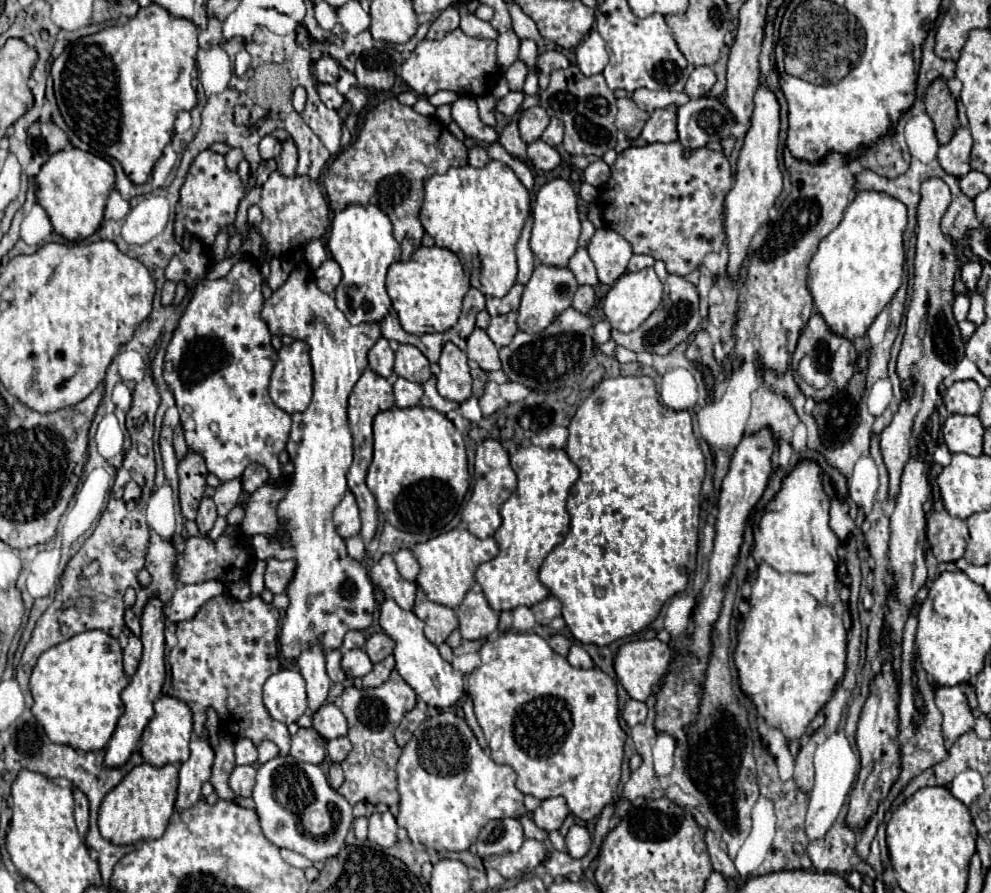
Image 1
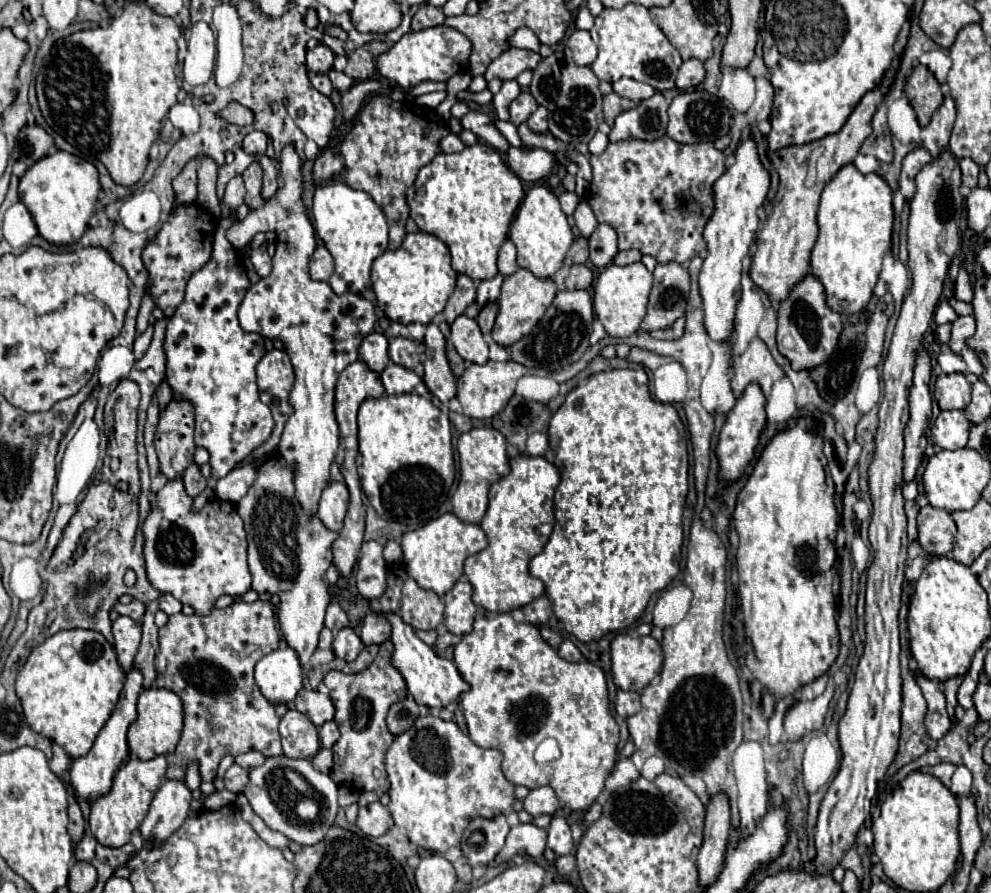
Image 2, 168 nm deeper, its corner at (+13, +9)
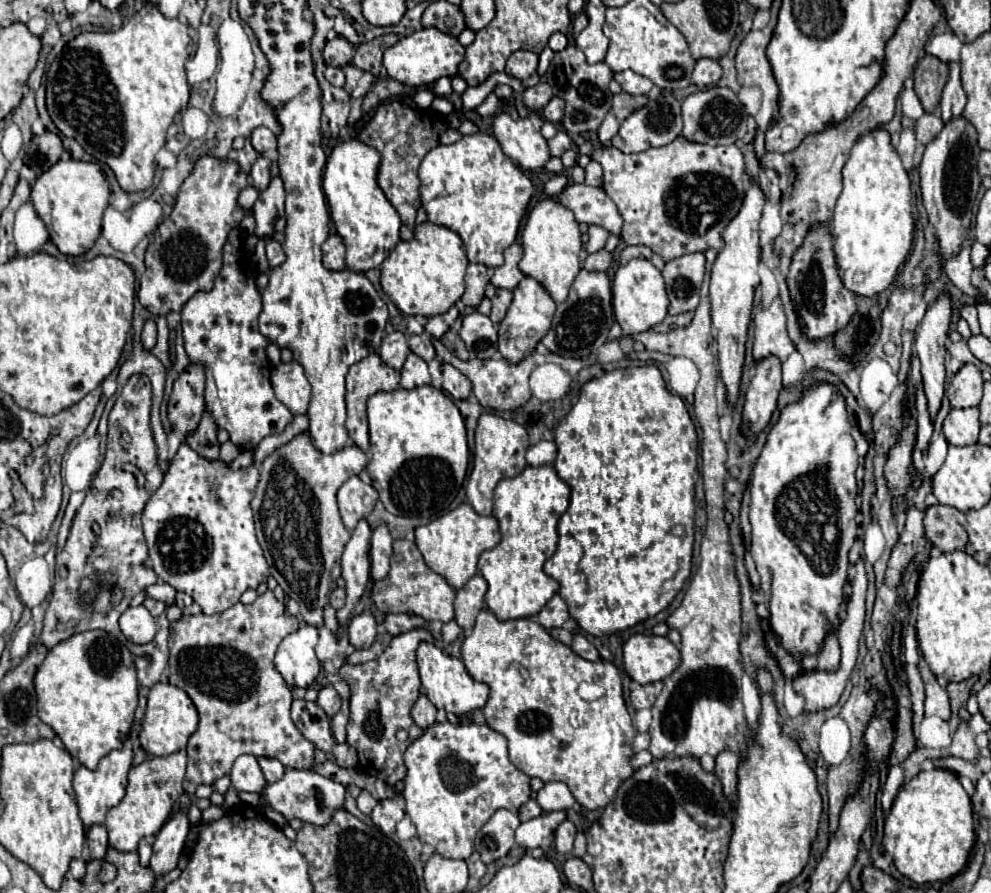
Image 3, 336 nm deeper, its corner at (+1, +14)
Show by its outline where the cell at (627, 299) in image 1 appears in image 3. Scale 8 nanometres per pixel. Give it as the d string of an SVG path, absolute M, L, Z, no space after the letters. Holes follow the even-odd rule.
M636 258L630 260L626 266L620 266L612 282L612 308L616 322L622 326L626 336L646 332L658 322L662 322L668 312L668 296L662 272L650 260L644 258Z

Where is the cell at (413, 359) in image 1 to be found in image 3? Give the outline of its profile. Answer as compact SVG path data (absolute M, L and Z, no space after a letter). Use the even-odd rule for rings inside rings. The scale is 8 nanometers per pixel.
M420 334L420 336L410 336L408 338L408 348L416 354L416 356L420 356L422 360L426 360L426 362L430 362L434 356L436 356L436 350L434 350L434 346L432 346L432 338L428 336L428 334Z

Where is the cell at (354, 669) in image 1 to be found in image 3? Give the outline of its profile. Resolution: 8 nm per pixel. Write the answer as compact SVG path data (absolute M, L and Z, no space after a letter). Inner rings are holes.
M358 614L350 620L348 624L348 638L350 644L360 650L360 648L370 648L372 642L376 640L376 620L372 614Z

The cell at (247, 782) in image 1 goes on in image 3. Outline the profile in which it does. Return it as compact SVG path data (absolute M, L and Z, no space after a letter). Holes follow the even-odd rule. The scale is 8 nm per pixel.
M240 756L230 772L232 786L238 792L258 792L266 784L264 774L254 756Z

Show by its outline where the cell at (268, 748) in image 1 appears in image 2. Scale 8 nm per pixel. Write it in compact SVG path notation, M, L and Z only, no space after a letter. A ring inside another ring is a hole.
M248 751L248 753L244 753L244 755L240 755L240 757L236 757L236 763L240 765L240 767L244 767L246 771L250 771L250 767L260 767L262 763L264 763L264 755L262 753L258 753L258 751Z

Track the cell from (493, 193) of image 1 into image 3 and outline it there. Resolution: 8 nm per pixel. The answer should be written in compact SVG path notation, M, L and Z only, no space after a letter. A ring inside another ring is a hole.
M478 132L472 136L462 136L458 142L450 146L440 144L424 156L418 176L422 182L420 198L422 198L424 210L428 212L428 220L432 224L454 230L462 238L466 256L470 262L478 262L488 268L502 266L504 250L516 242L520 220L526 214L534 186L530 178L502 152L502 148L498 146L498 140L492 134Z

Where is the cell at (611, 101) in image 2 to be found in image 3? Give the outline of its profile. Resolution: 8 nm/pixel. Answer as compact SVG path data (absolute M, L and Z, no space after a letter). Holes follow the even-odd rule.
M620 92L612 100L612 114L618 118L618 122L622 122L628 118L628 114L642 108L646 102L648 102L646 96L632 96L628 92Z

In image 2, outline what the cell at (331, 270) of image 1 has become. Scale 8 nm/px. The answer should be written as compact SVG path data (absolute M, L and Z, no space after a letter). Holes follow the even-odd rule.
M320 243L310 261L310 277L314 281L328 281L332 273L334 273L334 259L330 251Z

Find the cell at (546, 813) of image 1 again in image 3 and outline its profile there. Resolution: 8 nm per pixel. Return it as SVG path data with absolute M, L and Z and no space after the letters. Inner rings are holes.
M548 782L536 796L538 804L542 806L544 812L554 812L554 810L568 810L576 802L572 792L564 782Z

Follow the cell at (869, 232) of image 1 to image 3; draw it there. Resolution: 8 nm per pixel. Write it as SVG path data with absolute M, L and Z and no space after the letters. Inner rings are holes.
M872 130L870 134L862 136L852 152L850 158L842 170L842 194L834 208L832 218L832 238L834 238L834 254L836 254L836 266L840 280L844 286L854 292L856 296L872 298L880 292L884 292L896 278L898 266L906 260L910 246L912 246L912 230L914 230L914 218L912 218L912 194L910 194L910 178L900 162L900 156L890 144L890 134L886 130Z

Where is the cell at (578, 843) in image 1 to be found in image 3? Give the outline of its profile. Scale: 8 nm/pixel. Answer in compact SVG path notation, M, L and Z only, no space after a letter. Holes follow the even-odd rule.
M564 820L558 830L556 830L556 850L560 854L570 854L574 850L574 836L576 836L576 826L570 820Z

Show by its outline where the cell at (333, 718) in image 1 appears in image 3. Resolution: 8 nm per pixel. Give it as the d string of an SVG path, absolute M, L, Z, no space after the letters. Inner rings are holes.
M326 686L326 688L322 688L320 692L318 692L318 700L316 700L316 704L332 718L338 710L340 710L340 706L342 706L342 698L340 698L340 694L332 688L332 686Z

